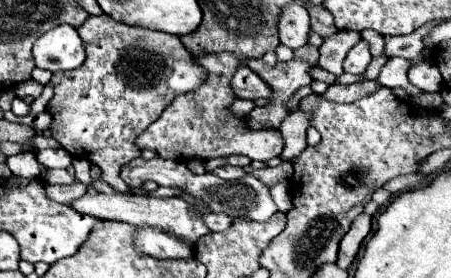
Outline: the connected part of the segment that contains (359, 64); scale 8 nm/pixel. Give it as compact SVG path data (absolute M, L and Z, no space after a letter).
M359 41L357 45L351 47L351 51L347 53L345 61L343 61L343 69L345 73L353 73L353 75L361 75L367 65L371 63L371 53L369 53L369 43L367 41Z

